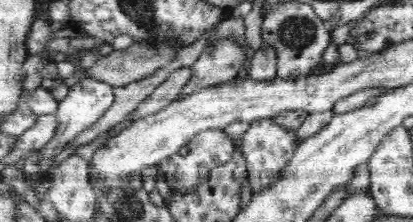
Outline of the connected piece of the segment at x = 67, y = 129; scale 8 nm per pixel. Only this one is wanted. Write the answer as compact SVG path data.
M83 75L82 78L73 84L69 88L69 94L59 102L59 107L55 111L55 118L59 122L57 127L57 133L53 135L53 139L41 149L41 161L37 163L42 169L39 179L43 180L44 172L53 164L54 157L60 153L65 147L68 147L70 143L75 139L81 130L92 126L104 113L113 105L115 101L115 95L113 94L113 86L97 80L97 78L91 78L91 76Z

